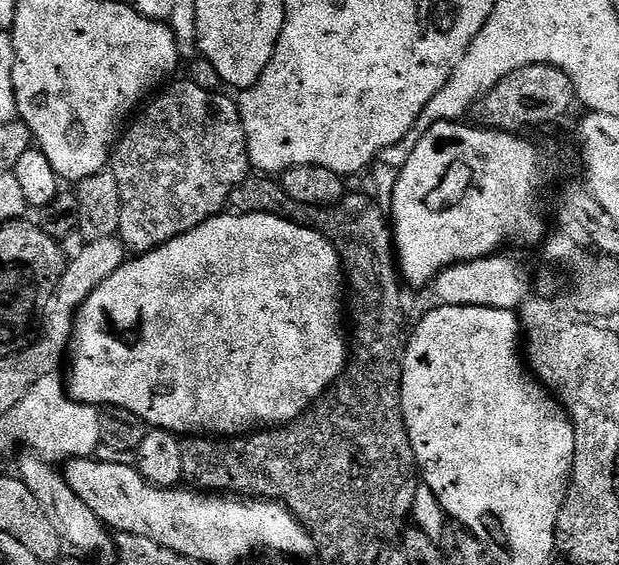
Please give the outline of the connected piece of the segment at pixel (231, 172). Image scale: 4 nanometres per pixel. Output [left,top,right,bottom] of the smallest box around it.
[109,81,253,253]

